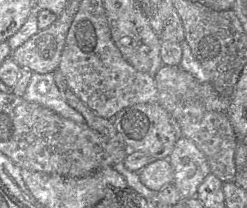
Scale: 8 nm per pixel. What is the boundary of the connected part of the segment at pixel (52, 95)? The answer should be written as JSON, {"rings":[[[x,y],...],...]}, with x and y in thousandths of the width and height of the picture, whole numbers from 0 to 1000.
{"rings":[[[211,346],[190,356],[134,351],[89,466],[105,486],[154,495],[215,529],[267,572],[344,591],[340,563],[279,510],[259,452],[239,438]]]}

